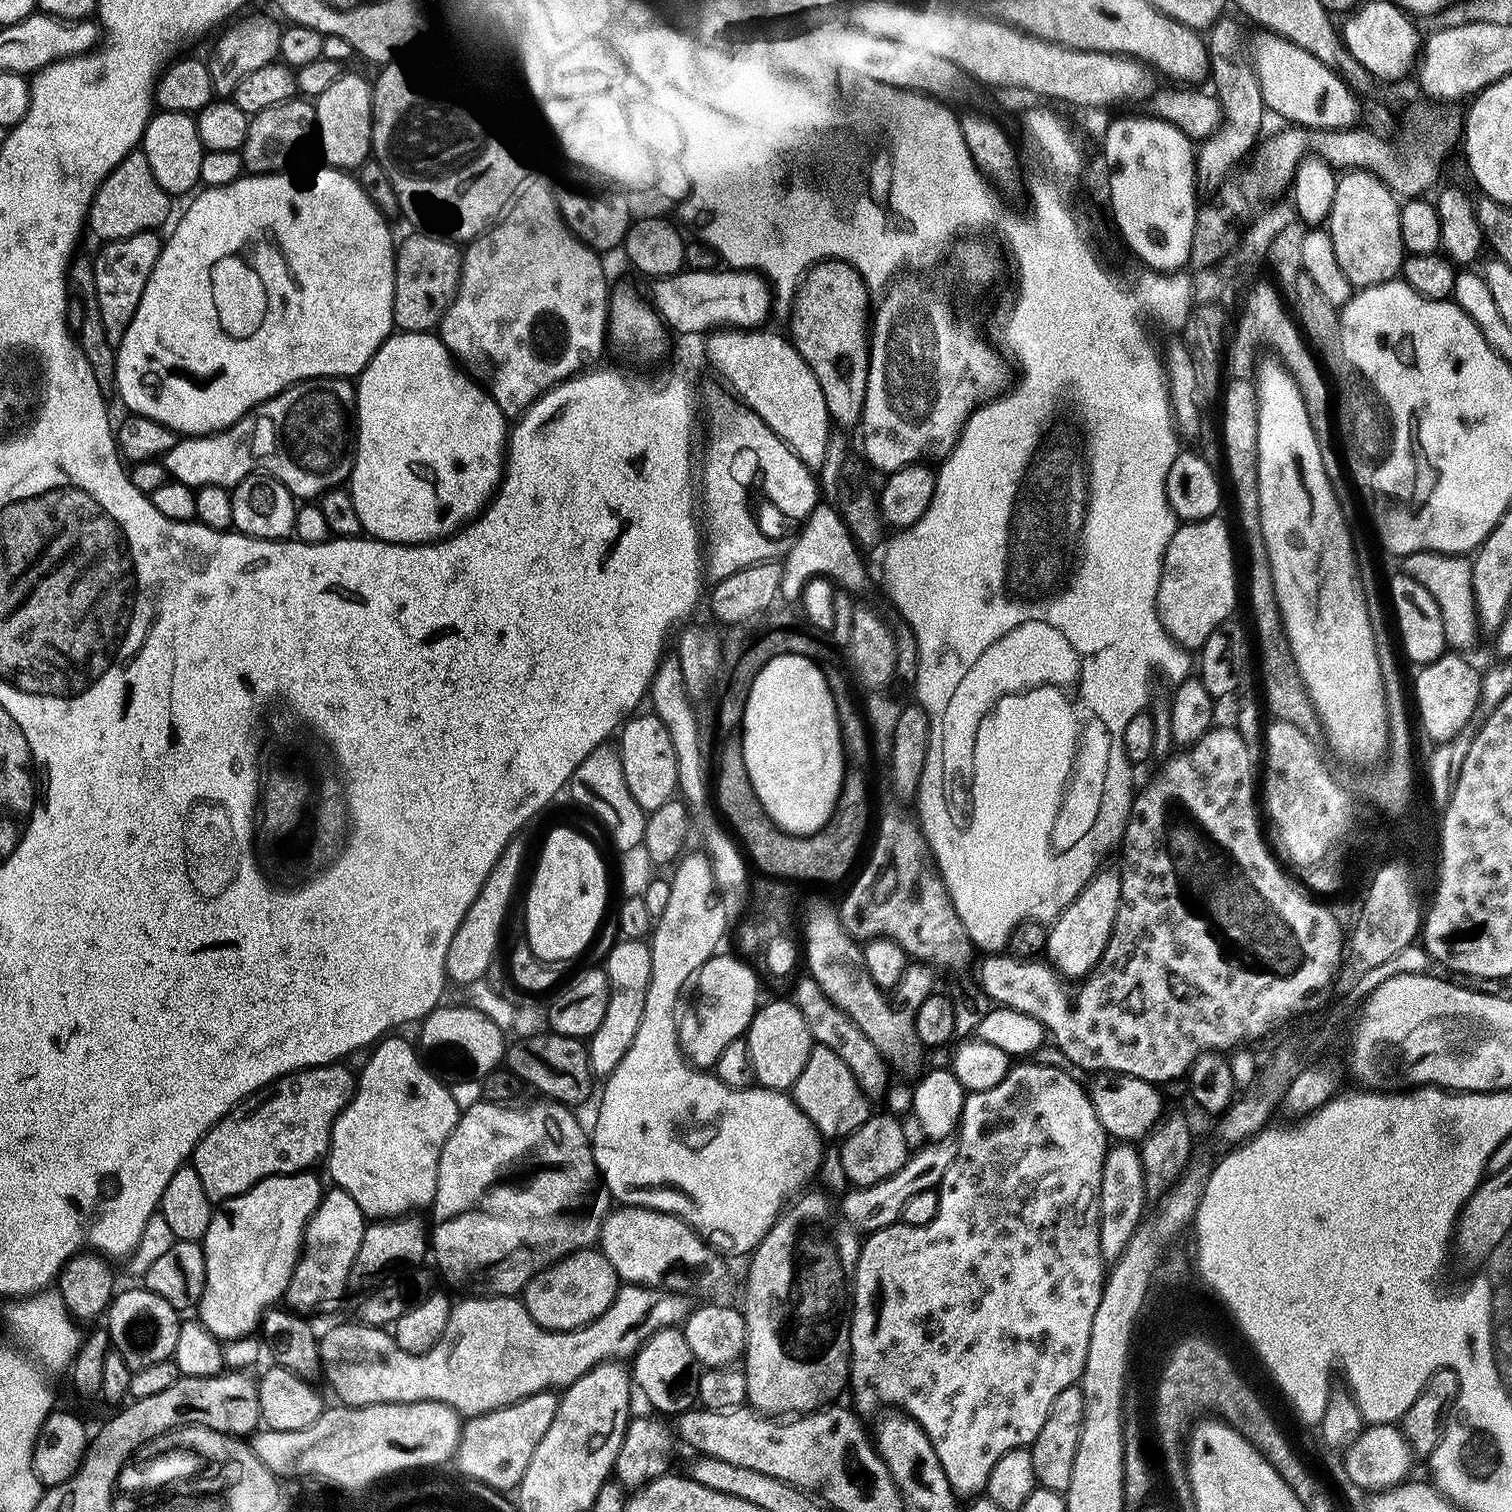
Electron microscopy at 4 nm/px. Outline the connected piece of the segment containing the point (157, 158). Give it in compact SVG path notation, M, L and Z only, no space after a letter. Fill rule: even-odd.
M157 111L149 119L144 138L142 141L142 151L146 154L146 162L150 162L150 171L154 173L154 179L158 181L158 186L173 198L179 198L183 192L191 193L192 187L200 184L200 171L202 170L202 158L205 154L205 146L198 138L196 121L187 112L162 112Z

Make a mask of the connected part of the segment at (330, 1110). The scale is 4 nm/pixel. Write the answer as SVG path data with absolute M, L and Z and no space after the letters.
M337 1062L335 1064L319 1064L317 1068L302 1068L298 1072L288 1072L284 1076L279 1076L273 1084L259 1088L253 1096L248 1096L242 1103L236 1105L232 1111L226 1113L212 1129L202 1137L196 1144L190 1157L190 1167L202 1178L202 1187L206 1190L206 1198L214 1202L223 1202L250 1190L258 1182L262 1182L271 1176L289 1176L291 1172L302 1172L315 1169L316 1163L323 1161L328 1154L328 1143L332 1140L332 1124L342 1114L342 1110L352 1101L352 1096L356 1093L356 1082L358 1076L347 1063Z

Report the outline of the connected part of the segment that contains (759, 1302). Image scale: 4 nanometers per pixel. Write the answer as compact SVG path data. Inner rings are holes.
M808 1192L797 1195L776 1217L772 1228L762 1238L762 1242L751 1253L752 1265L748 1268L748 1285L744 1288L744 1325L748 1331L748 1337L744 1343L744 1355L742 1357L742 1371L746 1378L747 1403L755 1411L761 1414L803 1414L815 1412L817 1408L825 1407L840 1391L845 1391L850 1380L850 1330L852 1329L852 1284L856 1281L856 1267L860 1257L861 1237L841 1217L837 1209L820 1192Z

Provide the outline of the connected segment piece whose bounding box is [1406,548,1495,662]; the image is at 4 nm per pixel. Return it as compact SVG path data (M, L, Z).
M1423 548L1414 550L1407 557L1406 566L1430 590L1430 594L1438 602L1438 610L1442 614L1442 630L1446 634L1448 651L1453 656L1461 656L1467 660L1484 662L1491 657L1495 647L1495 637L1485 629L1483 611L1479 597L1473 592L1473 573L1476 552L1460 549Z

